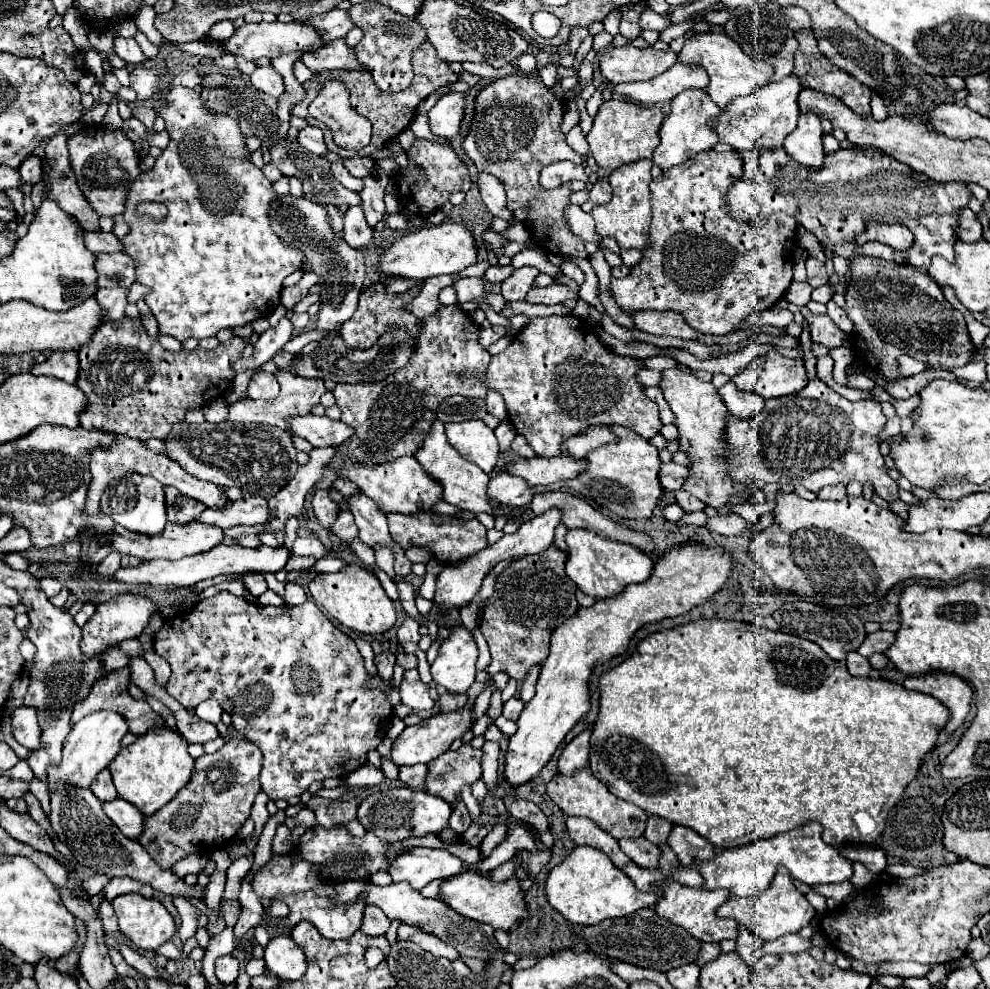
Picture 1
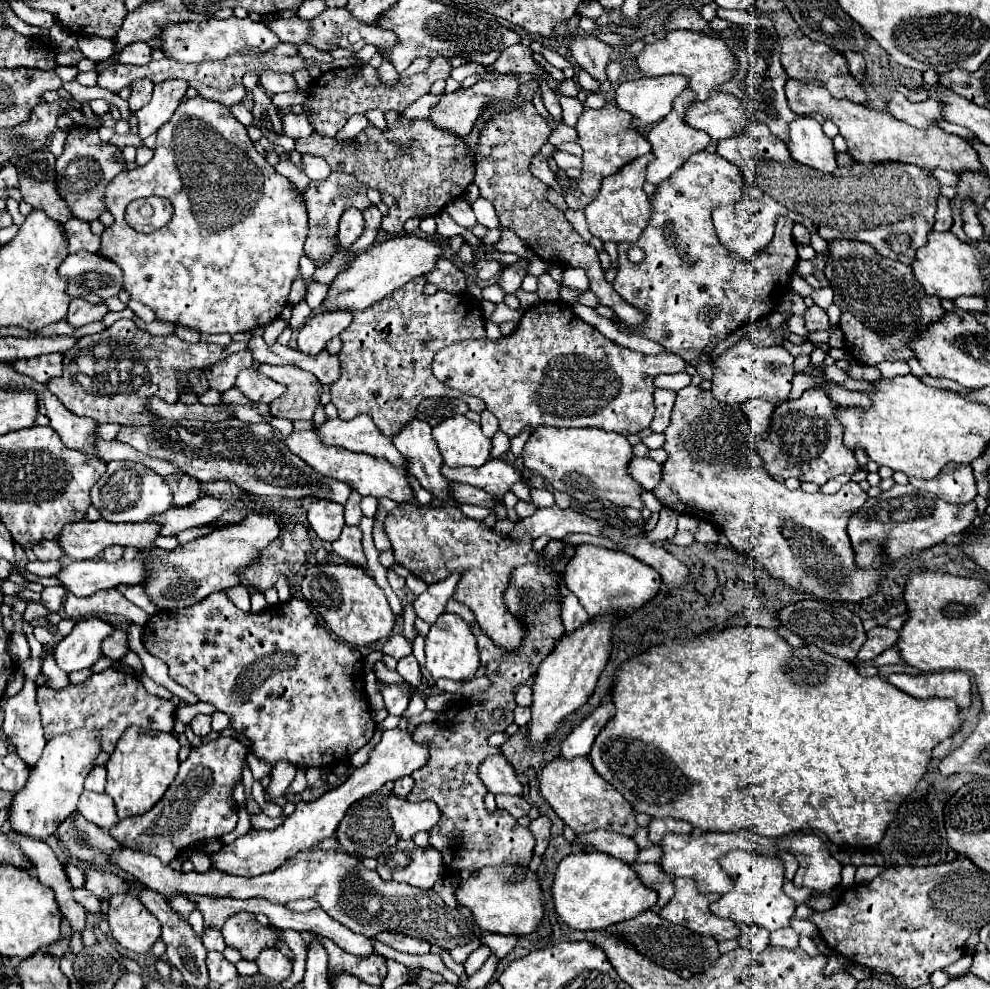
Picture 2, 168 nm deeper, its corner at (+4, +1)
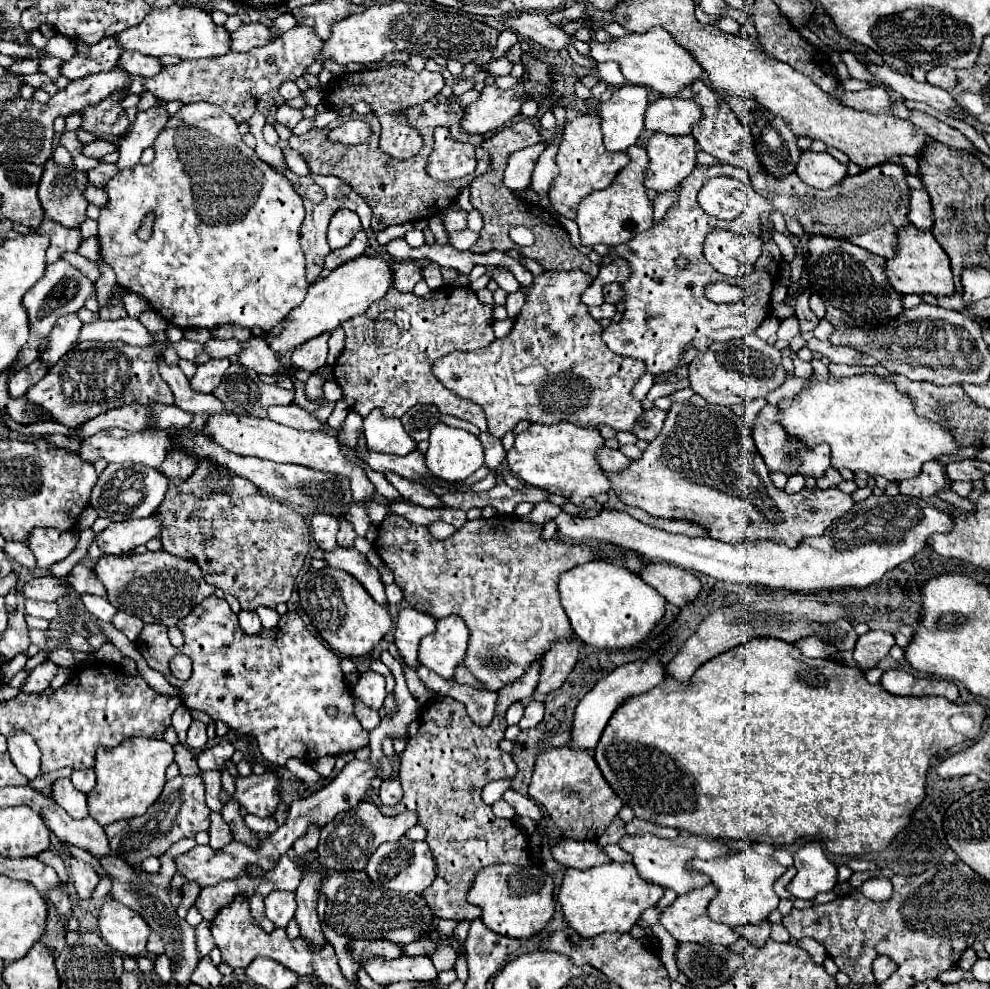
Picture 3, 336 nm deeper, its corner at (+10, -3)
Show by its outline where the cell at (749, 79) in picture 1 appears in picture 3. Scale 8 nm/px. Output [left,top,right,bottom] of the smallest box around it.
[589,28,703,96]

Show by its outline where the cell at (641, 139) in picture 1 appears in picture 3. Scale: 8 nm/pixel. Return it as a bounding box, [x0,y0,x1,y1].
[549,114,631,220]

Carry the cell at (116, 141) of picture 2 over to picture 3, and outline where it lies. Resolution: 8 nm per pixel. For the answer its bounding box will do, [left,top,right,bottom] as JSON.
[83,140,119,158]

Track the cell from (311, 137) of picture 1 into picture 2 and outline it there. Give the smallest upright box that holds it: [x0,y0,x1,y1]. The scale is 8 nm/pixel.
[283,112,313,140]

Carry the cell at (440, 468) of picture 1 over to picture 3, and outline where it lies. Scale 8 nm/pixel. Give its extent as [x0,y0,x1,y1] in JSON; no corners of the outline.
[363,410,417,456]

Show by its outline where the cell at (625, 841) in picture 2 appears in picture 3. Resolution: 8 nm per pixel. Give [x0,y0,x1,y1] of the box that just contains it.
[551,838,609,868]

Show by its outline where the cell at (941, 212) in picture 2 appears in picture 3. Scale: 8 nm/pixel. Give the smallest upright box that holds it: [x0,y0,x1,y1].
[909,190,933,230]

